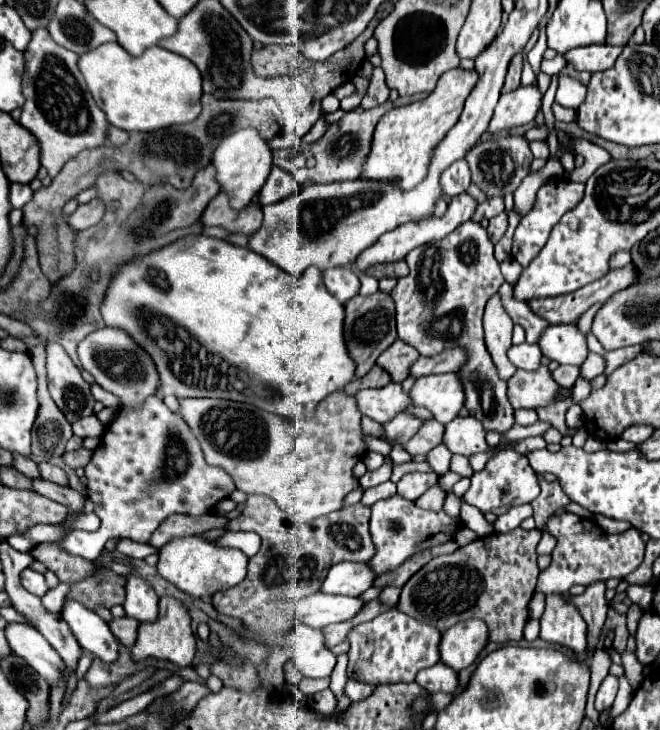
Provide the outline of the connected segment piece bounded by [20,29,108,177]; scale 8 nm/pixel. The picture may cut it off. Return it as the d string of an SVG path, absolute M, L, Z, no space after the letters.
M36 29L24 53L26 67L22 75L22 93L26 103L22 107L20 125L26 127L40 143L40 163L56 177L64 163L84 149L106 143L108 121L104 111L94 103L84 77L78 69L78 55L54 43L46 29Z

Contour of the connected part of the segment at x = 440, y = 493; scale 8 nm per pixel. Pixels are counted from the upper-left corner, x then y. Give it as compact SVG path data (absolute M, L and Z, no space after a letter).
M434 485L422 499L416 501L416 505L424 507L424 509L432 509L432 511L442 511L444 499L446 499L446 491L440 489L438 485Z

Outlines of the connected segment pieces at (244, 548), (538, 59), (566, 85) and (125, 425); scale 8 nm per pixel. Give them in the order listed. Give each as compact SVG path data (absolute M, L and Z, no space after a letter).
M228 531L222 537L216 539L218 547L230 547L230 549L240 549L244 555L252 557L260 549L260 535L258 533L242 533L242 531Z
M545 26L539 27L538 41L533 47L533 49L531 49L526 55L526 58L528 62L531 64L532 69L536 75L536 78L540 72L540 65L543 60L543 54L547 48L548 46Z
M560 75L560 85L556 91L556 103L570 107L570 109L578 109L584 99L586 99L586 87L578 79Z
M150 397L144 401L140 409L122 407L118 417L106 427L100 447L94 451L92 461L84 467L86 473L86 489L88 497L94 501L94 513L100 517L100 529L94 533L88 531L72 531L60 545L70 553L94 561L100 557L104 545L112 537L132 539L138 543L148 543L158 525L174 513L182 515L204 515L214 509L214 505L232 495L236 489L232 477L218 467L212 467L204 461L202 449L192 435L190 427L184 423L180 413L172 413L162 399Z

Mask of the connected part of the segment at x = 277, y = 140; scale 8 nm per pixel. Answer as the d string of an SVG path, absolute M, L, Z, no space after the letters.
M278 135L278 137L274 137L274 139L268 141L268 147L272 151L276 151L276 149L282 149L282 147L294 147L294 145L300 145L300 143L302 141L296 135Z

